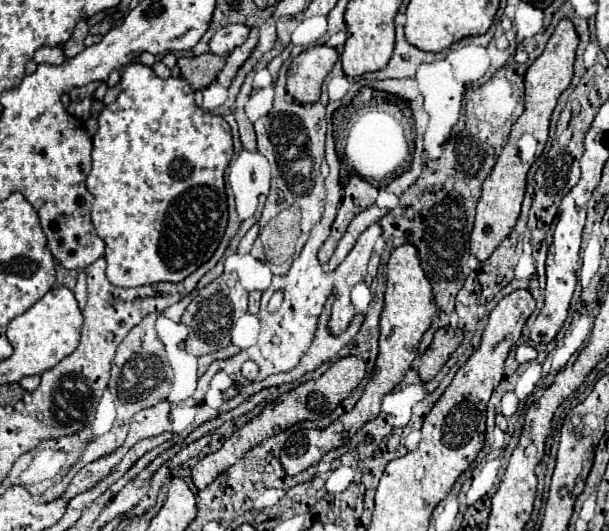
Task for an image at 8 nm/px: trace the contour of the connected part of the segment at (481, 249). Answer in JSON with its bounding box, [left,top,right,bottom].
[469,20,579,262]

